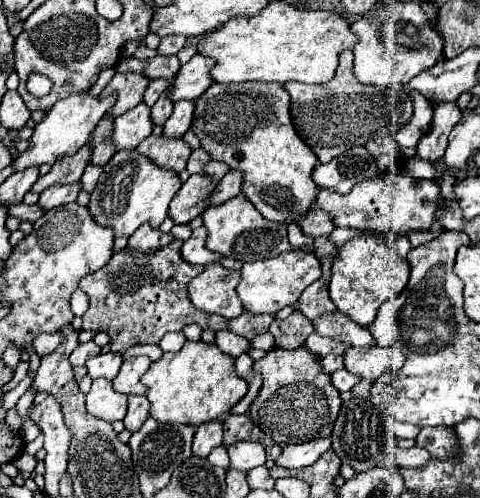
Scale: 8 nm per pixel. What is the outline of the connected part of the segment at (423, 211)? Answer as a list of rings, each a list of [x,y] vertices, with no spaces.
[[[376,174],[372,180],[364,180],[352,188],[348,194],[336,194],[330,190],[320,190],[312,208],[326,210],[336,226],[392,232],[404,236],[408,232],[426,232],[436,222],[436,212],[440,208],[440,186],[436,180],[410,178],[404,174]]]

